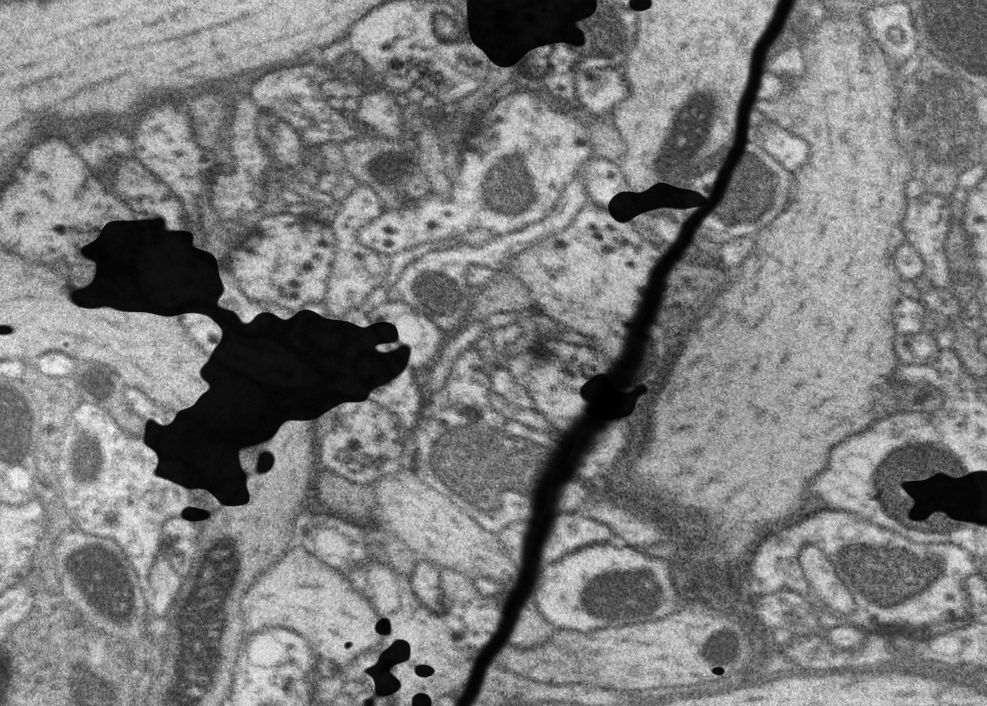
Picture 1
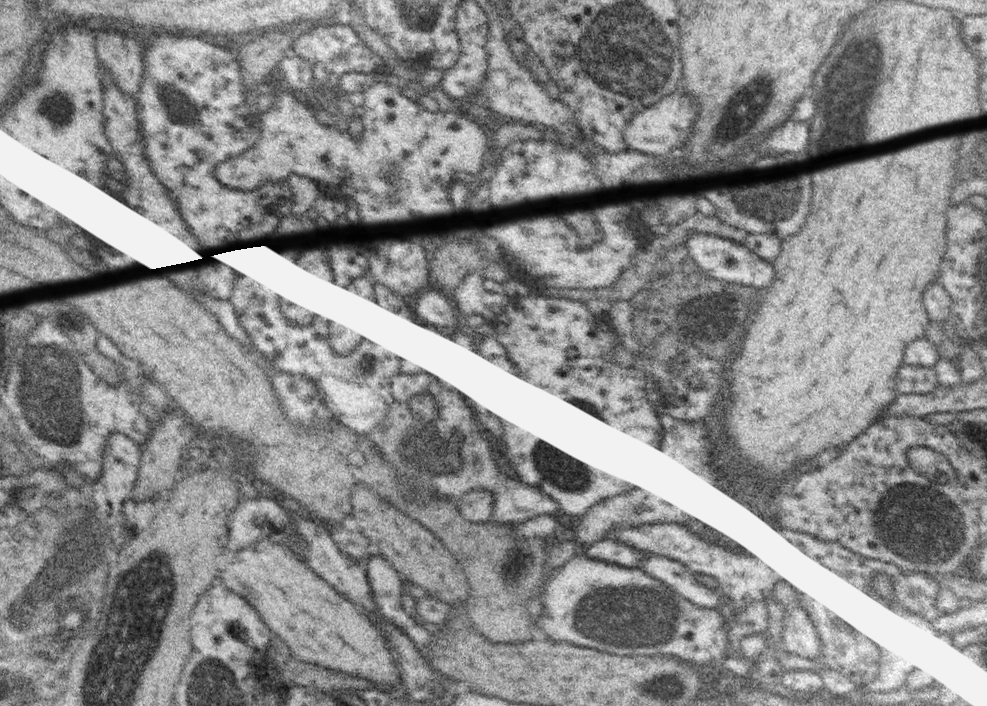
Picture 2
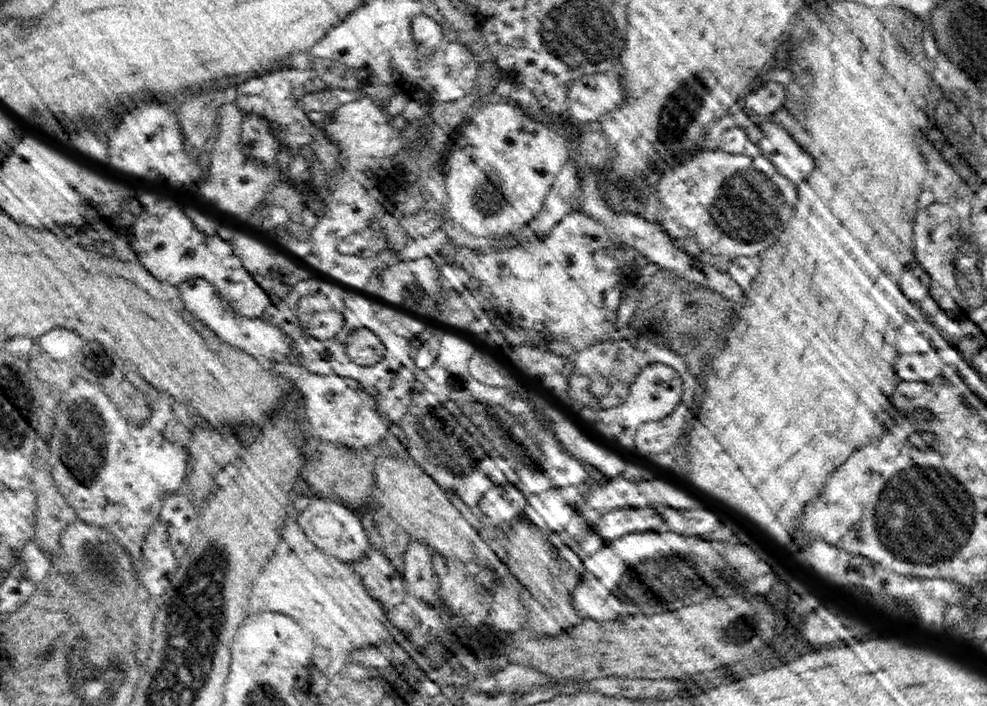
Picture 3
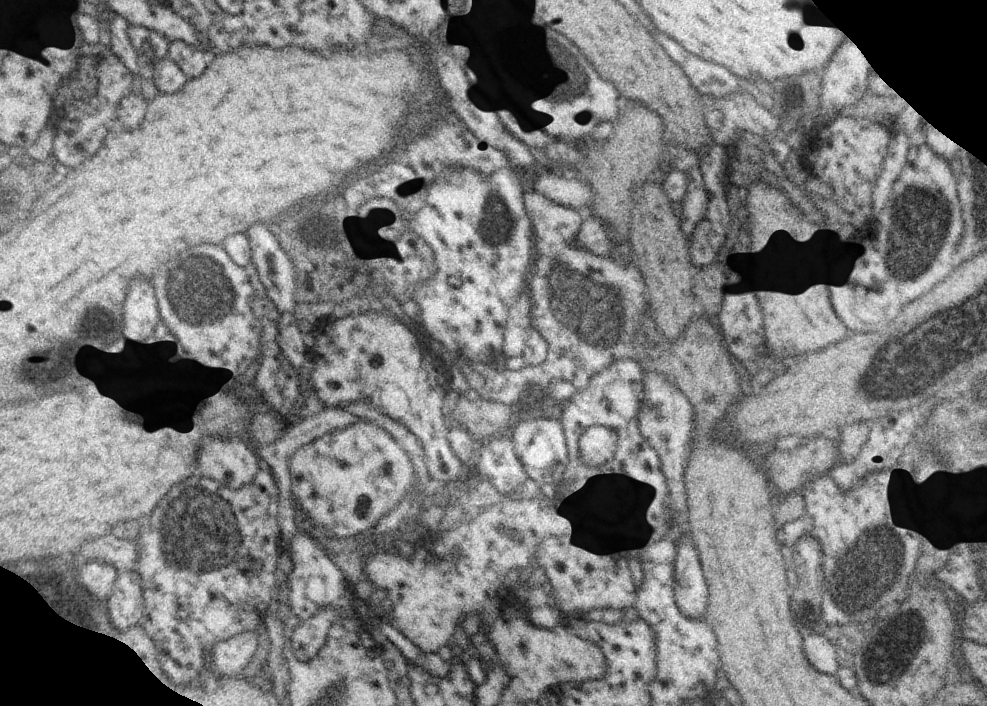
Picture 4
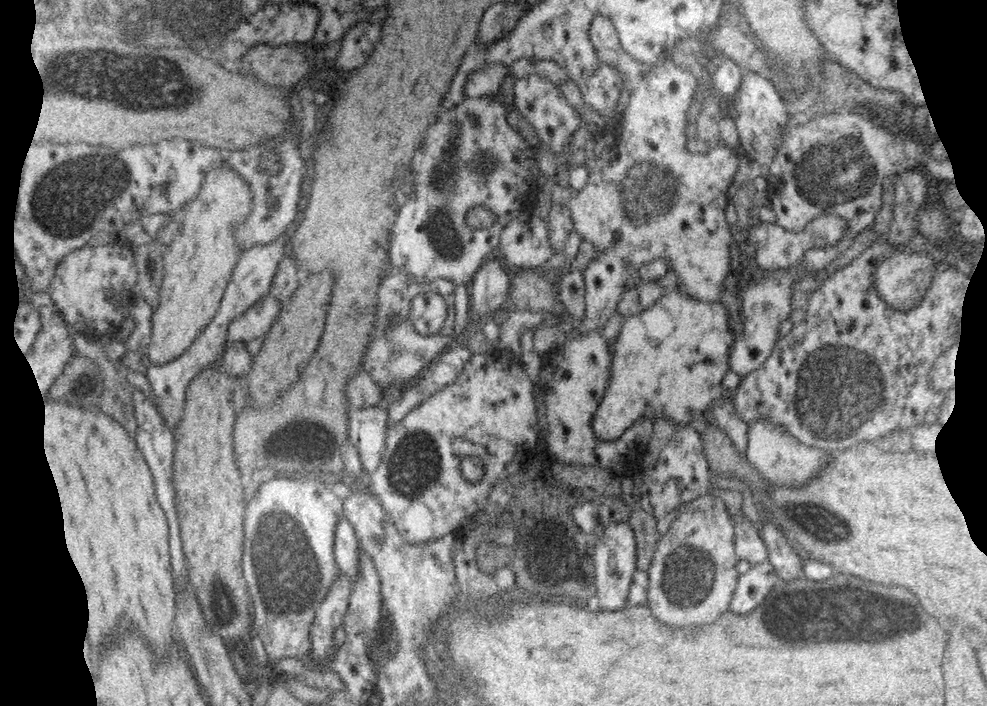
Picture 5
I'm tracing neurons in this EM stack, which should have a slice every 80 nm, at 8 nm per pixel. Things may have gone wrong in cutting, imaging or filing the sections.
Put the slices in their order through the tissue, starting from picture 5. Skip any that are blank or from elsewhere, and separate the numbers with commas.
5, 2, 4, 3, 1

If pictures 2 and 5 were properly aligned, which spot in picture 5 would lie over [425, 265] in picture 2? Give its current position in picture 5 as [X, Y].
[526, 272]

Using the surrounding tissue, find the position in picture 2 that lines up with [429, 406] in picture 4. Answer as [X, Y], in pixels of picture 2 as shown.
[511, 239]

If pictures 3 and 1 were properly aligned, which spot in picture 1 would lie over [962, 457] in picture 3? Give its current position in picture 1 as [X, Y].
[959, 438]

